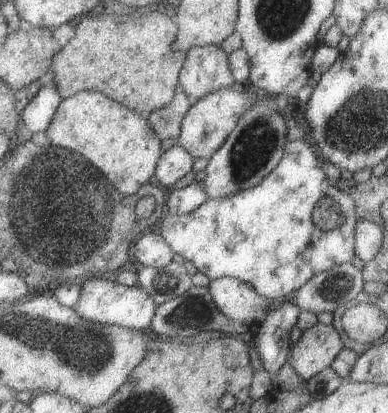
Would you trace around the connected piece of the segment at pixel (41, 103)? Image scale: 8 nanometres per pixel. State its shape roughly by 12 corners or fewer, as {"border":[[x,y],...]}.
{"border":[[55,79],[23,110],[30,132],[45,132],[63,101]]}

